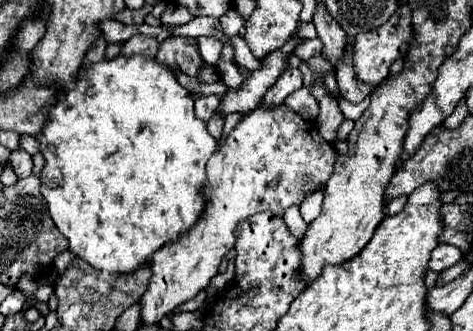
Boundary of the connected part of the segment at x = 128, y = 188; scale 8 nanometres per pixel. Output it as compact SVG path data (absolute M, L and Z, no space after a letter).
M117 55L115 59L103 59L99 63L93 63L87 69L81 69L75 77L75 85L67 91L59 91L55 95L55 103L47 115L45 127L35 135L41 143L41 153L45 157L45 167L41 169L41 193L47 201L49 215L57 229L69 239L69 251L81 259L85 259L89 265L93 265L97 271L109 271L109 273L131 273L139 265L151 261L151 255L163 247L169 241L179 239L183 231L195 225L199 219L199 213L203 211L203 195L201 189L205 185L205 165L209 157L215 153L217 143L207 133L207 123L195 117L193 111L193 97L187 89L183 89L169 67L157 61L157 57L145 57L145 55Z

